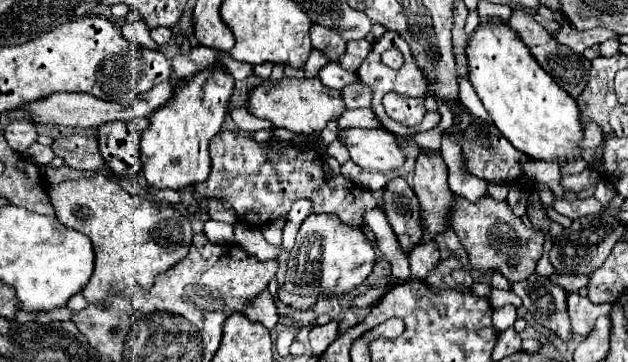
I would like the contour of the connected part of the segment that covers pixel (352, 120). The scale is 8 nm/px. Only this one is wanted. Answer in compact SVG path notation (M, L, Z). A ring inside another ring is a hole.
M347 109L338 120L340 130L360 126L368 129L378 128L378 120L370 109Z

